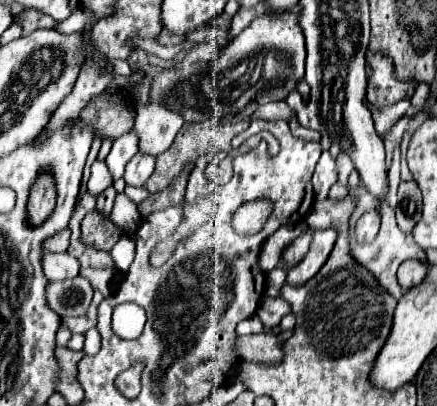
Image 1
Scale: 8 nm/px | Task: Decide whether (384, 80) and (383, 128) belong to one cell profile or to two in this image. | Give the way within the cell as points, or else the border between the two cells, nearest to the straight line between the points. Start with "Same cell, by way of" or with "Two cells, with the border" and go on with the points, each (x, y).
Two cells, with the border (369, 105), (374, 106), (376, 109), (385, 109), (386, 107), (392, 106), (393, 104), (398, 104), (399, 102), (410, 99)

